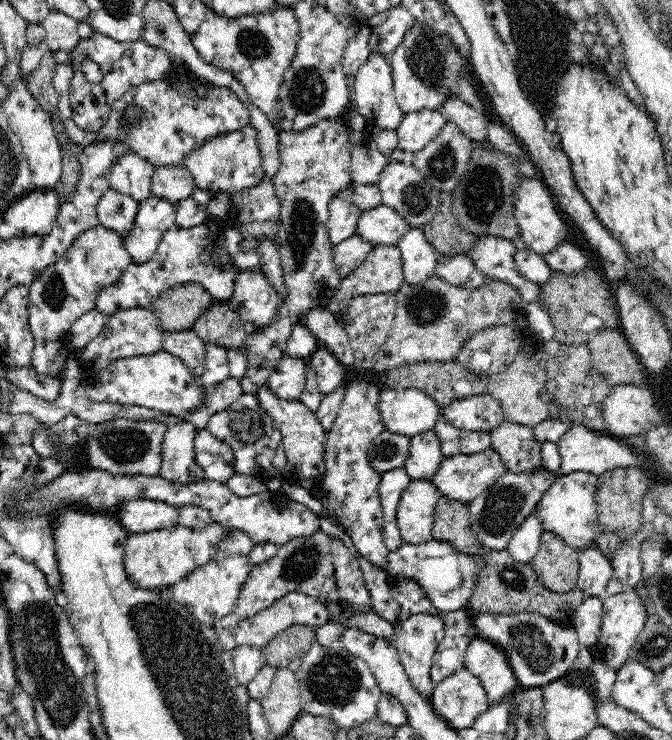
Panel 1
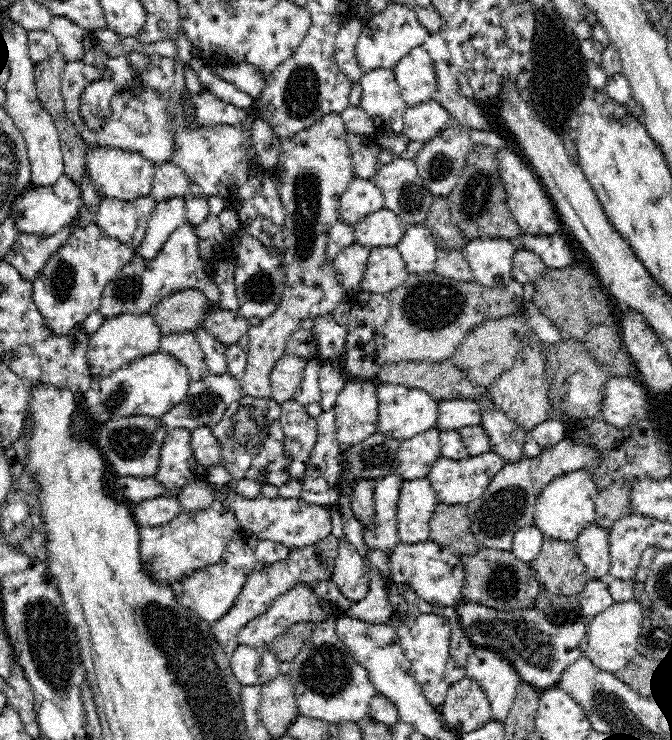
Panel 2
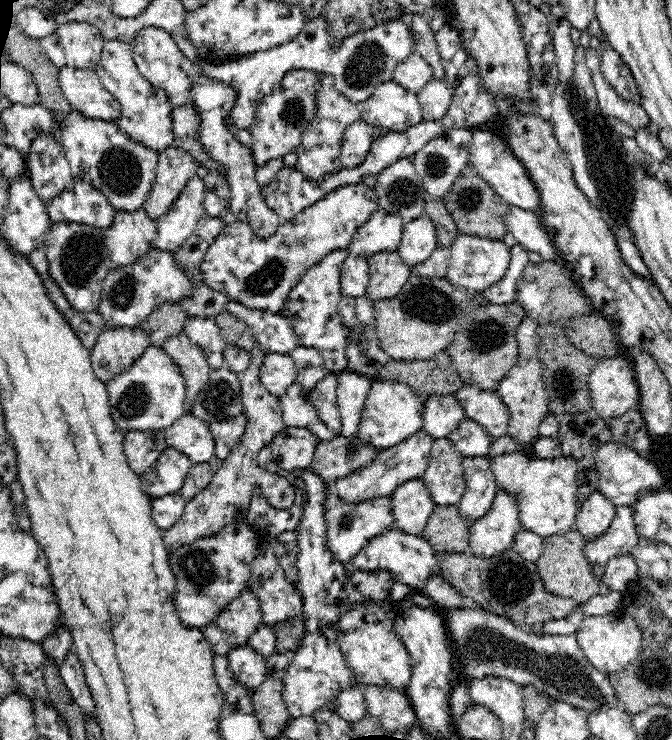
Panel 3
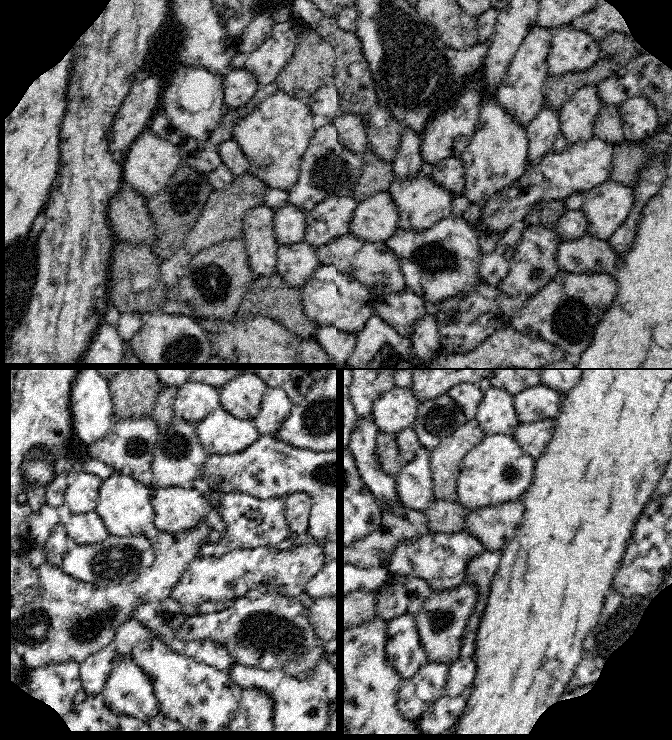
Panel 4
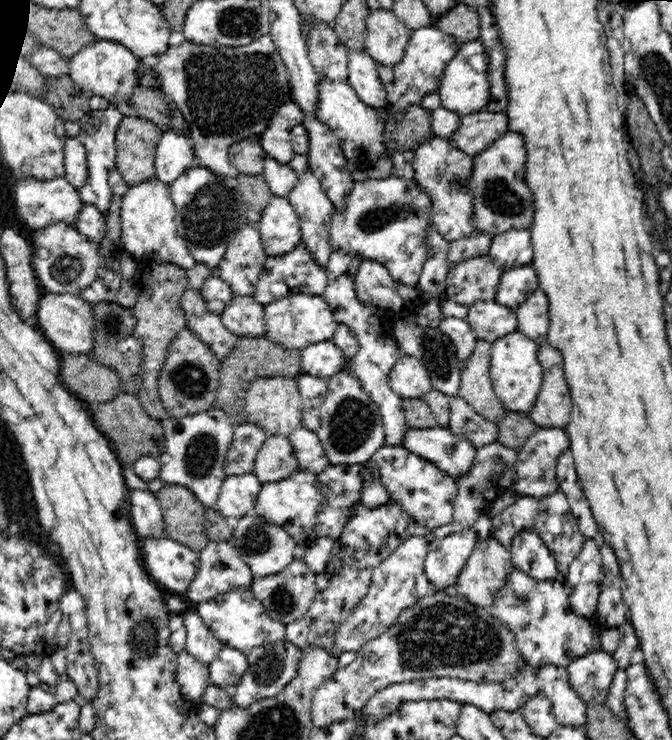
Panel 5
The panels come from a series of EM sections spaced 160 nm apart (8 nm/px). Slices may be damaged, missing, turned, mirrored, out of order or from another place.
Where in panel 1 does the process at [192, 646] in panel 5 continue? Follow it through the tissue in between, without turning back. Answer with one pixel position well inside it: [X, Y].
[416, 130]

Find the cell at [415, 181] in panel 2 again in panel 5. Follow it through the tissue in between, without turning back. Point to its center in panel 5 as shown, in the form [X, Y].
[267, 549]

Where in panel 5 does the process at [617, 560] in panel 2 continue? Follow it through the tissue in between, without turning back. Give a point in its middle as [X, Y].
[98, 129]

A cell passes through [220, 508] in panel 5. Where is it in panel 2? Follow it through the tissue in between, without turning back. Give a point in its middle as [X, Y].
[418, 248]

